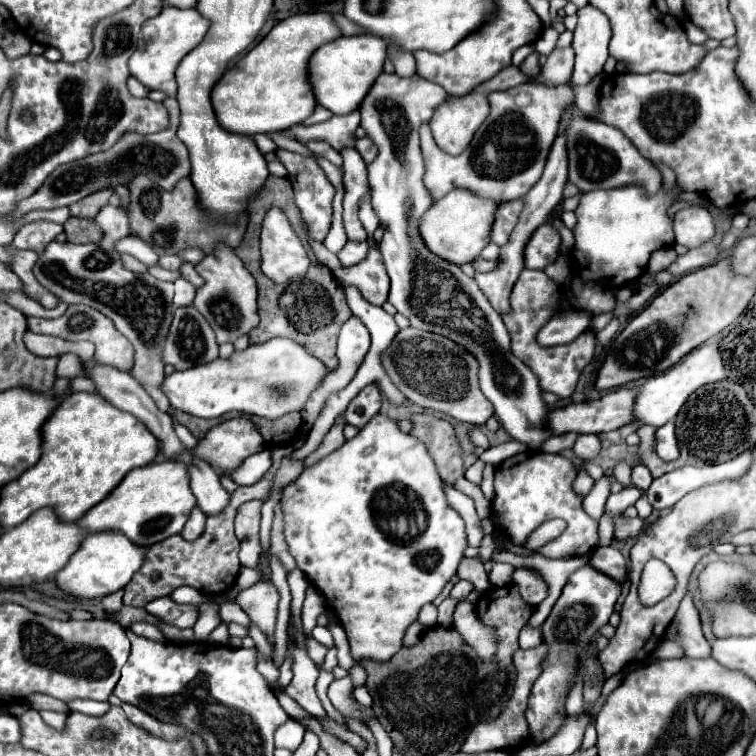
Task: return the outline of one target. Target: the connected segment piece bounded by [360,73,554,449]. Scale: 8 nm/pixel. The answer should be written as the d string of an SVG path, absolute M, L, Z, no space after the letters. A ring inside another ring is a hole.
M382 73L360 107L360 125L380 149L374 163L368 165L368 177L372 187L372 207L384 227L380 253L392 281L388 301L400 315L410 319L412 327L440 333L466 347L480 361L480 389L494 405L494 413L502 427L512 439L528 445L530 449L540 449L542 443L554 433L548 427L550 409L542 399L538 377L512 355L510 337L502 317L492 309L490 301L486 301L476 279L462 273L458 265L436 257L420 237L420 217L432 207L434 201L422 181L424 157L420 151L418 129L422 123L430 121L434 109L448 99L450 95L440 85L434 85L418 75L402 79L396 73ZM456 305L458 335L452 335L452 311ZM510 377L520 377L518 387L508 385Z

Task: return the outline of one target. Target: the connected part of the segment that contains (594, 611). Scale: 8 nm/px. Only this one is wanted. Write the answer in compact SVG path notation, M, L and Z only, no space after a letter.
M584 565L570 575L560 599L552 607L552 613L540 627L542 643L548 647L548 653L542 661L542 673L532 687L526 711L526 721L534 745L540 745L540 741L548 741L548 737L554 737L564 725L566 697L576 675L584 673L584 657L588 645L594 643L598 629L606 625L610 615L614 613L614 603L620 597L620 589L622 585L616 583L612 577L606 577L590 565Z

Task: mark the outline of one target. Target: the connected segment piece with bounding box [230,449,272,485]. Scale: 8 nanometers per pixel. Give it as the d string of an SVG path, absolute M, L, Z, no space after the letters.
M262 451L256 455L250 455L236 471L230 473L230 477L234 475L234 481L238 485L252 485L256 481L260 481L264 477L264 473L270 469L272 459L270 459L270 451Z

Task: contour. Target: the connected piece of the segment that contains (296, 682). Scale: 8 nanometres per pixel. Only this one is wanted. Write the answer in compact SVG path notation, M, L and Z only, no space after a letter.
M292 621L288 625L288 651L286 657L292 659L292 671L294 671L294 679L292 683L284 689L292 699L296 699L300 703L300 707L304 707L310 715L314 717L326 717L326 711L316 695L316 679L318 679L318 669L314 665L314 661L308 657L306 653L306 643L304 643L306 635L294 635L292 633Z

